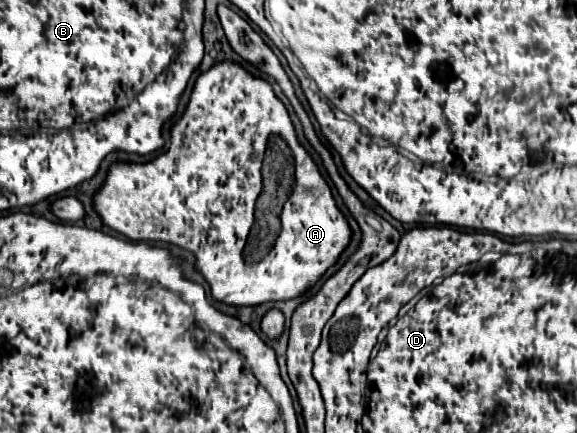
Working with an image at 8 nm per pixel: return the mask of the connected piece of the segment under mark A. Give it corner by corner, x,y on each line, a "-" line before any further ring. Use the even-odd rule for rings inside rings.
216,63
212,69
204,71
198,79
196,79
196,85
194,85
194,91
192,91
192,97
190,97
190,103
184,111
184,115
176,121
176,125
172,127
172,143
170,143
170,149
152,159
150,163
138,163
138,165
114,165
108,173
108,179
104,183
104,187
96,193
94,197
94,203
96,203
96,211
100,213
104,225
112,227
114,231
122,233
124,237
132,239
132,241
164,241
164,243
174,243
186,251
192,251
196,255
196,267
198,271
204,275
204,279
208,281
210,285
210,293
214,299
218,301
224,301
224,303
230,303
230,305
258,305
258,303
266,303
266,301
280,301
280,299
290,299
290,297
296,297
300,293
304,293
330,265
336,263
338,255
344,251
344,247
350,243
350,227
348,227
348,221
346,217
340,213
340,209
336,207
336,201
332,197
332,191
328,187
328,183
324,181
324,177
320,175
316,163
312,161
312,157
304,151
304,147
298,143
296,139
296,133
294,133
294,127
292,127
292,121
288,117
288,111
286,107
282,105
280,99
276,99
272,87
268,81
264,79
256,79
252,77
250,73
246,73
240,65
234,65
234,63
-
270,137
282,137
290,151
294,153
294,159
296,159
296,185
294,185
294,191
292,191
292,199
288,199
284,203
284,209
282,209
282,231
272,247
270,253
266,253
258,263
246,263
244,259
244,245
246,245
246,239
248,239
248,233
254,225
254,203
262,191
262,177
260,177
260,169
262,169
262,159
264,159
264,151
268,147
268,141

